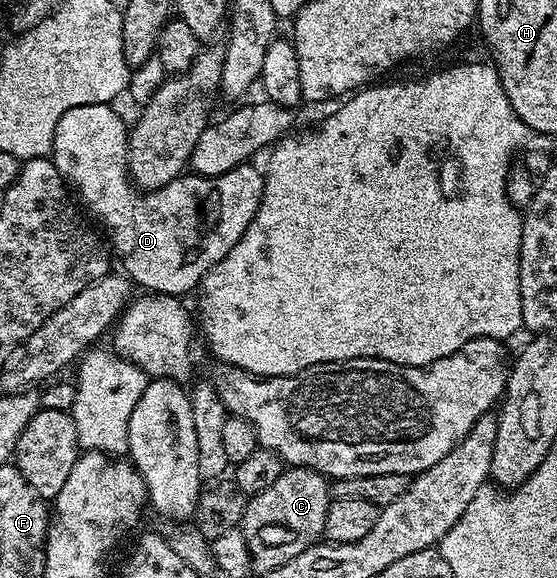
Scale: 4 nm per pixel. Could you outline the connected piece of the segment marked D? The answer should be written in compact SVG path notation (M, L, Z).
M83 104L82 107L72 107L69 111L66 111L66 114L62 115L62 118L58 121L58 126L55 127L54 143L52 144L52 152L50 154L51 160L58 167L58 171L64 177L65 182L74 188L75 194L77 191L93 215L106 227L113 245L111 245L111 248L114 253L116 251L122 263L123 268L121 267L121 270L127 275L128 279L137 286L142 285L146 288L143 290L156 295L183 296L185 295L184 293L190 292L195 285L197 288L203 282L204 276L232 250L234 243L238 243L238 239L242 239L246 227L250 227L250 223L254 219L262 199L264 173L261 170L256 170L255 164L245 163L217 177L181 175L171 180L166 187L153 190L139 190L132 184L131 177L128 174L128 134L130 131L127 123L125 125L123 119L112 108L114 107L111 104Z

